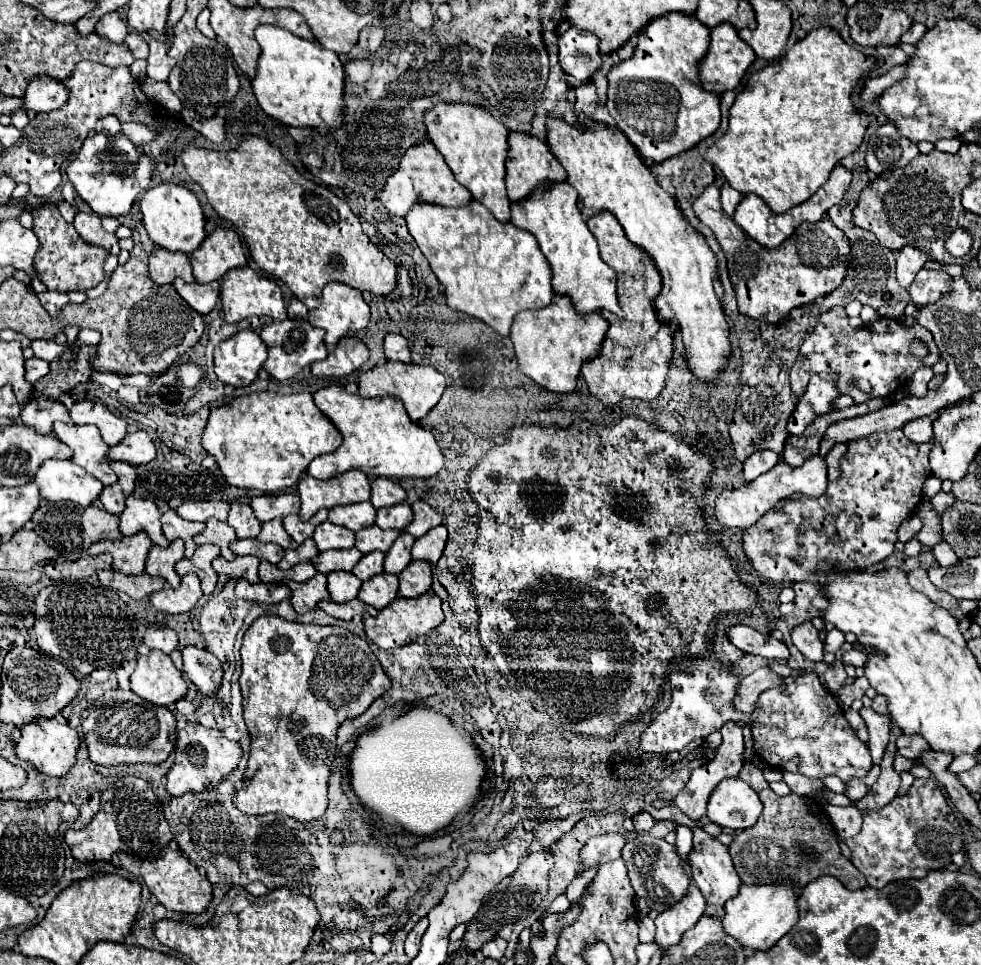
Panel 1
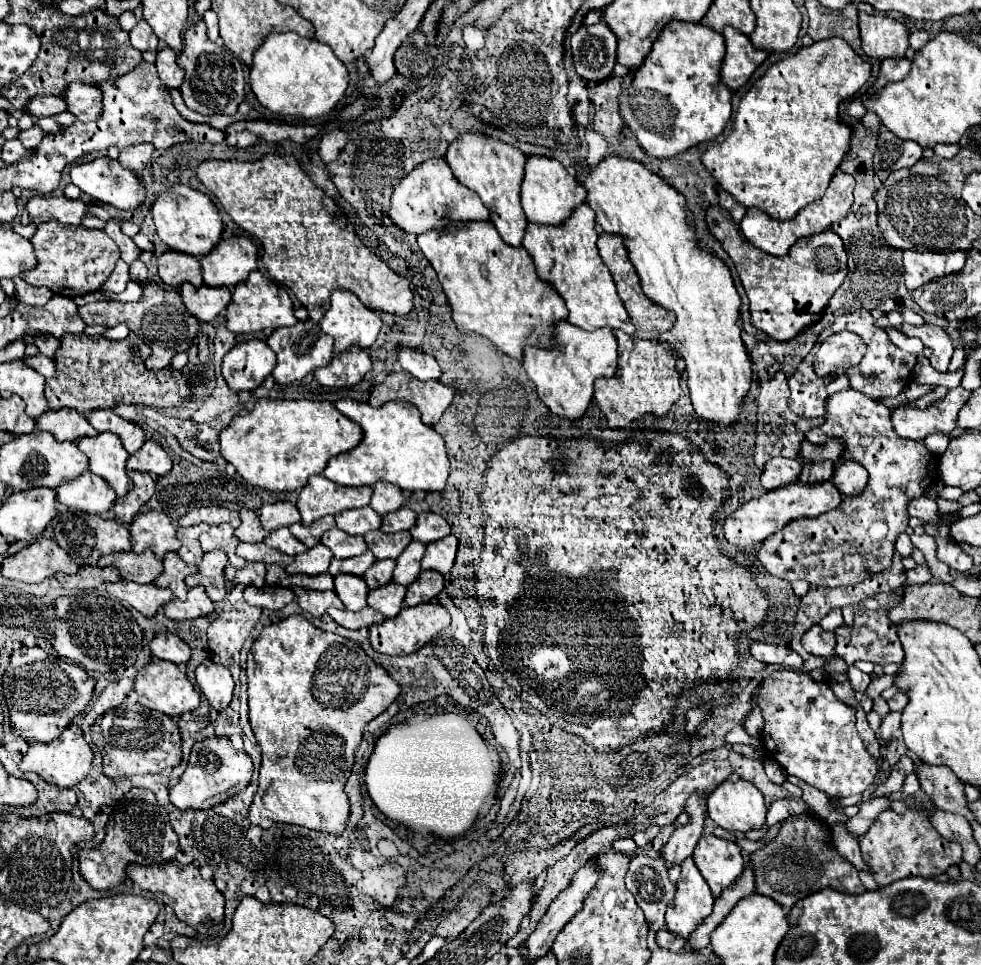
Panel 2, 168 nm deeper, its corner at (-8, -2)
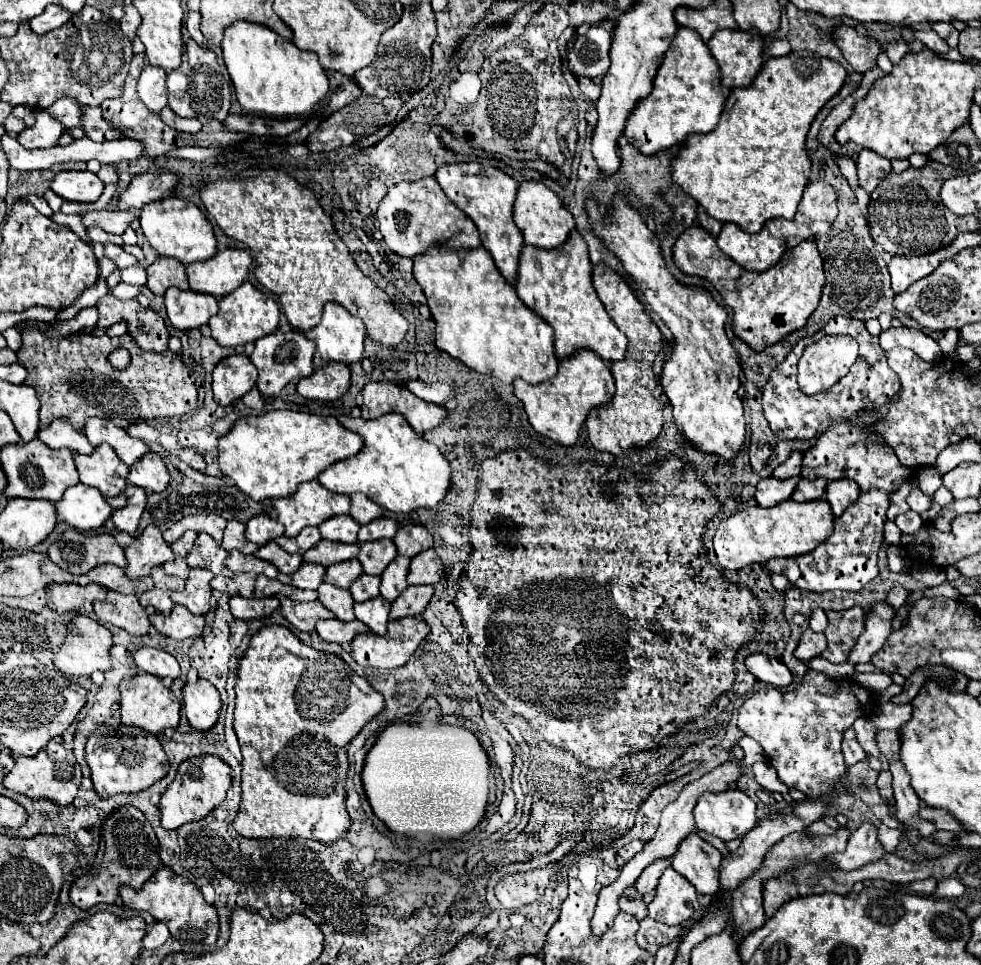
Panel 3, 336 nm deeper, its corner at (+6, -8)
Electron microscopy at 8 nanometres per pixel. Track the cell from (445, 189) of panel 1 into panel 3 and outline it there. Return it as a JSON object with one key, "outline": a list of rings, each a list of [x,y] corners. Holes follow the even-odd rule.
{"outline":[[[422,178],[418,182],[400,182],[394,188],[388,190],[384,200],[378,206],[378,222],[380,222],[380,232],[384,236],[386,246],[404,258],[414,258],[418,254],[424,254],[432,246],[448,246],[448,248],[478,248],[480,246],[480,234],[454,206],[438,182],[434,178]]]}

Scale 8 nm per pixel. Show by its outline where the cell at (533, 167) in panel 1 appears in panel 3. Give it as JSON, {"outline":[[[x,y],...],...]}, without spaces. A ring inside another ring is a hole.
{"outline":[[[532,180],[522,182],[518,188],[518,196],[514,202],[514,222],[522,230],[526,244],[532,244],[544,250],[562,246],[568,240],[570,232],[574,230],[574,218],[562,206],[558,196],[550,188],[546,188],[542,182],[532,182]]]}

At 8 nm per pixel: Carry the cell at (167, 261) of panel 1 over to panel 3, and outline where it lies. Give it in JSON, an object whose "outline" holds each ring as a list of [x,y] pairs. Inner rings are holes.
{"outline":[[[160,256],[156,258],[154,264],[146,268],[148,272],[148,282],[146,286],[152,290],[152,294],[162,296],[170,286],[176,286],[180,290],[188,290],[188,278],[186,278],[186,268],[182,262],[174,258]]]}

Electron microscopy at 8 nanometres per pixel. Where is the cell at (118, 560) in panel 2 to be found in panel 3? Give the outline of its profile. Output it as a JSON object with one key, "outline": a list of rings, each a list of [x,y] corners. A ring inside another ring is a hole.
{"outline":[[[98,566],[94,570],[90,570],[88,574],[78,578],[80,586],[88,586],[88,584],[100,584],[106,586],[108,590],[120,592],[120,594],[134,594],[140,596],[144,592],[148,592],[150,586],[150,578],[138,578],[138,580],[130,580],[126,578],[124,570],[120,570],[118,566]]]}

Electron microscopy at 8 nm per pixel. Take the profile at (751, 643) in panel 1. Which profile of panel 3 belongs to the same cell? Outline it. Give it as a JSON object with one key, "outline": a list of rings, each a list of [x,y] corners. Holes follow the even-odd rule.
{"outline":[[[752,654],[744,660],[744,664],[746,664],[748,672],[760,682],[768,682],[768,684],[774,684],[778,688],[784,688],[792,682],[790,670],[778,658],[772,658],[766,654]]]}

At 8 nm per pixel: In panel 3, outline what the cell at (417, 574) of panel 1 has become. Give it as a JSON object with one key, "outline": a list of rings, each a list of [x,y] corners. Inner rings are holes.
{"outline":[[[408,586],[394,602],[390,610],[390,620],[400,620],[406,616],[420,616],[434,594],[432,586]]]}

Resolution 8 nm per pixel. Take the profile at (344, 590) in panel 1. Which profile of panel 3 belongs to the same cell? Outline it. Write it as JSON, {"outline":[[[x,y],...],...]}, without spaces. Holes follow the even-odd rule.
{"outline":[[[322,582],[320,588],[318,588],[318,600],[320,600],[330,612],[334,612],[338,620],[344,620],[344,622],[354,620],[354,612],[352,612],[354,600],[352,600],[350,590],[344,590],[344,588],[332,586],[332,584],[328,584],[328,582]]]}

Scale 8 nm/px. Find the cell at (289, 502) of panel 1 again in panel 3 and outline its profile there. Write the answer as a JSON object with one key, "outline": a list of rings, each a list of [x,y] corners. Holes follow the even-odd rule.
{"outline":[[[266,514],[250,518],[250,522],[246,524],[246,538],[258,546],[264,546],[266,542],[270,542],[282,534],[284,534],[284,526]]]}

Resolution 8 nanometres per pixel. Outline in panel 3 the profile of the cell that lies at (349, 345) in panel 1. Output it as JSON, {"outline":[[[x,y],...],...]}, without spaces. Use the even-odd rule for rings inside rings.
{"outline":[[[330,362],[296,384],[300,396],[308,400],[338,400],[350,388],[350,368],[340,362]]]}

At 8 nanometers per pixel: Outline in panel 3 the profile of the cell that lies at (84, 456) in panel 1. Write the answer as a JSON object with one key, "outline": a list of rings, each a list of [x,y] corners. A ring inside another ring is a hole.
{"outline":[[[100,444],[90,456],[78,454],[74,460],[80,482],[98,488],[106,498],[114,498],[126,490],[130,468],[116,456],[116,452],[108,444]]]}

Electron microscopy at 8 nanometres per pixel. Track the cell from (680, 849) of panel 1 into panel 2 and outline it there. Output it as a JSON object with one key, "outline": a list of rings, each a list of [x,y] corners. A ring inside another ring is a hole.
{"outline":[[[692,858],[682,862],[682,876],[676,888],[676,898],[666,910],[666,928],[674,936],[688,938],[712,912],[714,896]]]}

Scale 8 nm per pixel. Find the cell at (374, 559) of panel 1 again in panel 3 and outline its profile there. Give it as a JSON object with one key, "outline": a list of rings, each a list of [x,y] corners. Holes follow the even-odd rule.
{"outline":[[[362,574],[360,578],[356,578],[356,582],[350,586],[350,592],[354,596],[354,602],[366,602],[376,598],[380,586],[380,576],[366,576]]]}

